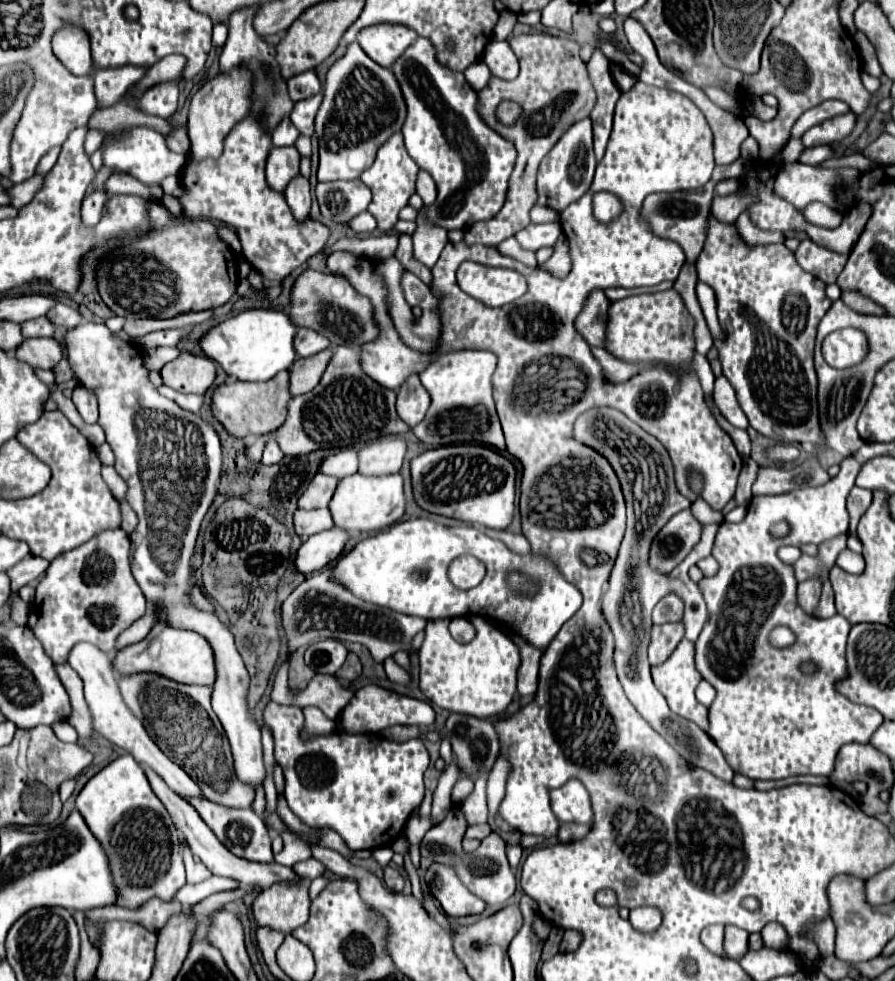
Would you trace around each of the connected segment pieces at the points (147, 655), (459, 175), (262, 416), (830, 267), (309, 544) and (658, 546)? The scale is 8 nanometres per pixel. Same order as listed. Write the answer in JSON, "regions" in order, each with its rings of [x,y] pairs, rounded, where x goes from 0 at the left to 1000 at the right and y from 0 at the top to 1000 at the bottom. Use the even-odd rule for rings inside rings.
{"regions":[[[[177,632],[172,636],[168,646],[159,654],[134,663],[127,671],[127,679],[134,687],[172,683],[172,685],[185,687],[188,691],[194,691],[197,695],[203,695],[203,697],[237,699],[241,695],[241,673],[239,673],[239,663],[235,659],[235,654],[217,642],[194,640],[181,632]]],[[[467,39],[445,59],[438,73],[456,106],[456,120],[449,130],[454,153],[472,173],[480,175],[489,192],[480,222],[498,234],[518,234],[530,226],[554,220],[565,203],[578,154],[532,116],[534,96],[525,90],[518,75],[505,75],[505,71],[489,67],[485,49],[476,39]]],[[[315,377],[297,389],[259,389],[241,396],[237,406],[237,422],[250,432],[250,436],[264,446],[284,446],[311,438],[322,424],[324,410],[324,381]]],[[[903,243],[894,247],[887,259],[892,263],[892,269],[901,273],[905,279],[909,279],[912,283],[916,283],[921,290],[932,290],[947,265],[947,259],[930,257],[925,253],[909,249]]],[[[378,536],[346,546],[331,563],[331,581],[344,585],[364,579],[382,565],[387,552],[389,552],[389,542]]],[[[762,520],[749,528],[749,532],[731,548],[726,561],[726,573],[740,585],[746,585],[755,575],[760,575],[771,561],[780,555],[787,534],[782,534],[771,520]]]]}

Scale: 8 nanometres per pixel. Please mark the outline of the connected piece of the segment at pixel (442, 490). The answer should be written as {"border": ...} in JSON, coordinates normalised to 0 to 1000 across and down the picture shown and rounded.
{"border":[[[501,453],[460,467],[458,477],[463,506],[474,520],[554,540],[572,534],[577,475],[556,459],[543,453]]]}

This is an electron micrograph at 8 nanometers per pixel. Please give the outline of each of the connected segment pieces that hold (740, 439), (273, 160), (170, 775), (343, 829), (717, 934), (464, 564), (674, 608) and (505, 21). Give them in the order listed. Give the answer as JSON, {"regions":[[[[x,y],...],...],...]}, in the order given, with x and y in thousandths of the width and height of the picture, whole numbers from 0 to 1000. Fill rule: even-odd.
{"regions":[[[[802,420],[802,424],[800,424],[800,428],[802,428],[804,436],[807,436],[807,438],[811,438],[811,440],[816,442],[816,446],[820,449],[822,457],[827,459],[827,463],[829,463],[831,467],[836,467],[836,465],[838,465],[838,446],[836,446],[834,438],[827,438],[827,436],[816,434],[816,432],[813,432],[813,430],[807,426],[807,422],[804,422],[804,420]]],[[[304,151],[297,163],[297,186],[304,194],[317,196],[326,181],[331,181],[335,157],[331,151]]],[[[92,654],[92,656],[83,659],[83,665],[78,665],[78,679],[87,685],[87,689],[94,695],[94,709],[96,709],[98,722],[103,726],[103,742],[105,742],[107,748],[116,750],[125,758],[145,767],[156,779],[168,781],[172,787],[177,787],[183,793],[183,797],[197,809],[203,809],[208,813],[226,811],[221,799],[199,779],[194,779],[190,773],[185,773],[185,769],[181,769],[181,765],[177,765],[177,760],[163,748],[159,736],[152,736],[152,732],[145,728],[145,724],[141,724],[141,718],[136,716],[136,709],[132,707],[132,697],[130,697],[132,687],[127,683],[121,667],[116,667],[107,659],[101,659],[101,656]]],[[[302,716],[297,720],[295,736],[304,742],[306,748],[306,771],[317,785],[320,795],[317,811],[322,815],[322,822],[342,842],[346,844],[366,842],[375,846],[391,866],[436,862],[440,858],[440,852],[442,854],[447,852],[454,836],[474,813],[472,791],[480,779],[480,771],[469,752],[460,752],[456,756],[438,756],[425,748],[389,748],[382,744],[378,744],[373,750],[370,748],[337,752],[340,744],[337,724],[326,720],[313,720],[308,716]]],[[[791,944],[784,948],[784,962],[800,975],[811,977],[809,970],[809,944]]],[[[514,567],[501,577],[501,589],[514,601],[532,598],[540,591],[542,585],[542,577],[530,567]]],[[[753,603],[742,608],[733,620],[731,620],[731,636],[742,636],[742,634],[755,634],[755,632],[762,632],[764,628],[764,614],[760,612],[760,608],[755,608]]],[[[561,10],[552,28],[552,40],[558,42],[565,41],[572,34],[577,23],[578,15],[575,13],[570,12],[570,10]]]]}

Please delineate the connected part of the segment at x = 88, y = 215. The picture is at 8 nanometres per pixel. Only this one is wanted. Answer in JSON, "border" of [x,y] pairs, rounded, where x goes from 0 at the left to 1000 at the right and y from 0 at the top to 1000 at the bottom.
{"border":[[[107,194],[98,202],[94,202],[94,208],[92,208],[92,226],[96,230],[101,230],[101,232],[107,230],[112,226],[112,222],[114,222],[116,208],[118,208],[118,200],[114,198],[114,194]]]}

